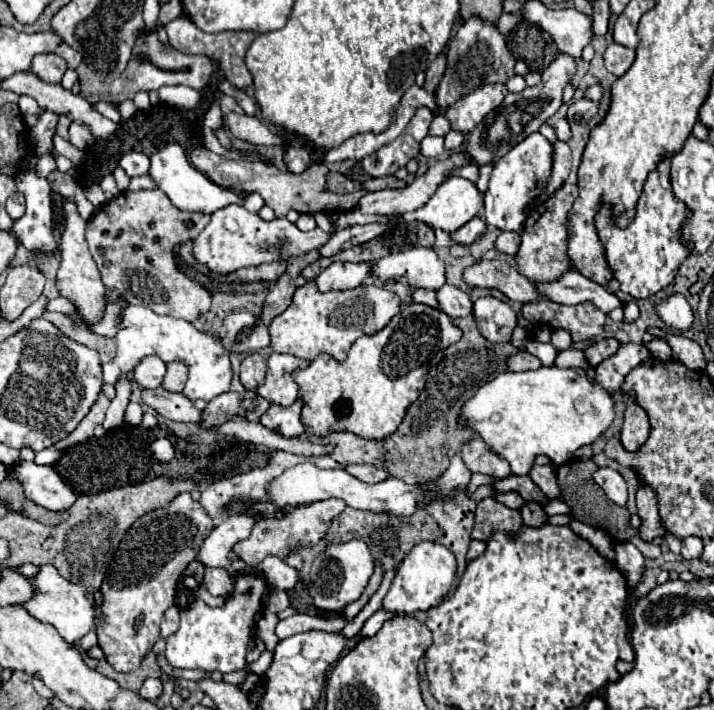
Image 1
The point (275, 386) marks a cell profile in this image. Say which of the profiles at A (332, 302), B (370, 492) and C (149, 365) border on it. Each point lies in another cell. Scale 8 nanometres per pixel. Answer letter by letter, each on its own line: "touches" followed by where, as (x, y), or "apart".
A: touches (292, 355)
B: apart
C: apart

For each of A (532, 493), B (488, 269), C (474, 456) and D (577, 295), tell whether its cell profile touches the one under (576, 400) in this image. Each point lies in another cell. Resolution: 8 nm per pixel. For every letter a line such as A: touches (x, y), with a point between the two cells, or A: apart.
A: touches (519, 475)
B: apart
C: touches (496, 452)
D: apart

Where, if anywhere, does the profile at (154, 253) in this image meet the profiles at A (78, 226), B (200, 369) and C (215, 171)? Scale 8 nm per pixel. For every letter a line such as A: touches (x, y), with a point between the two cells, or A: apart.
A: touches (93, 258)
B: touches (159, 313)
C: apart

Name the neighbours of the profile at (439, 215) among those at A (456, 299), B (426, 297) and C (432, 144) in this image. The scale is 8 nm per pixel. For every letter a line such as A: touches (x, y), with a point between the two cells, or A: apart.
A: apart
B: apart
C: apart

